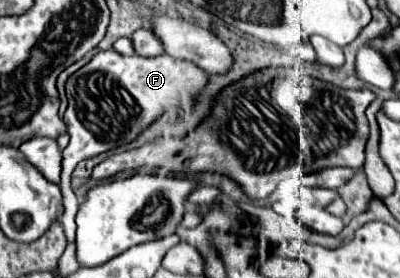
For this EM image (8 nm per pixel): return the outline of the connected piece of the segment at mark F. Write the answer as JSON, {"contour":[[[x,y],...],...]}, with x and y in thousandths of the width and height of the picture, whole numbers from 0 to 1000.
{"contour":[[[248,183],[213,241],[183,263],[168,291],[173,385],[163,399],[163,450],[178,493],[173,522],[158,536],[158,622],[153,687],[160,766],[150,788],[168,874],[188,867],[188,773],[198,752],[190,701],[178,680],[178,629],[198,579],[238,565],[248,550],[278,543],[293,522],[333,507],[368,450],[418,406],[418,435],[443,414],[443,392],[483,371],[488,349],[518,306],[518,263],[483,227],[438,219],[423,198],[398,198],[383,212],[358,212],[348,198],[298,198],[293,183]]]}

